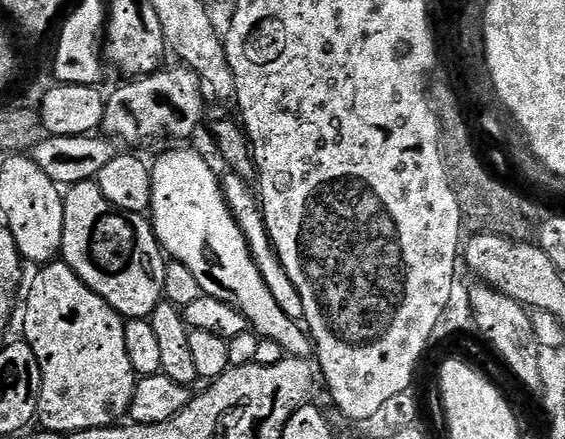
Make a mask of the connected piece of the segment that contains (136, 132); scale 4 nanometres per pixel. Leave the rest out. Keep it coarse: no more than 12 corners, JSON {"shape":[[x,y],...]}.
{"shape":[[190,66],[126,81],[106,97],[104,137],[189,138],[207,94]]}

